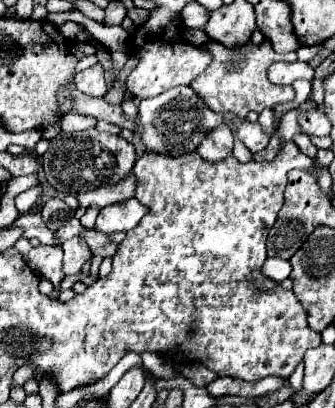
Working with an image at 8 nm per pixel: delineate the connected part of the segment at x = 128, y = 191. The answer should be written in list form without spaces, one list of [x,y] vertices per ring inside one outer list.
[[[129,172],[117,184],[107,184],[107,186],[103,186],[99,190],[79,194],[77,198],[79,198],[83,208],[89,208],[89,206],[105,208],[109,204],[117,204],[117,202],[125,202],[125,200],[133,198],[135,196],[135,188],[137,188],[137,178],[135,178],[133,172]]]

